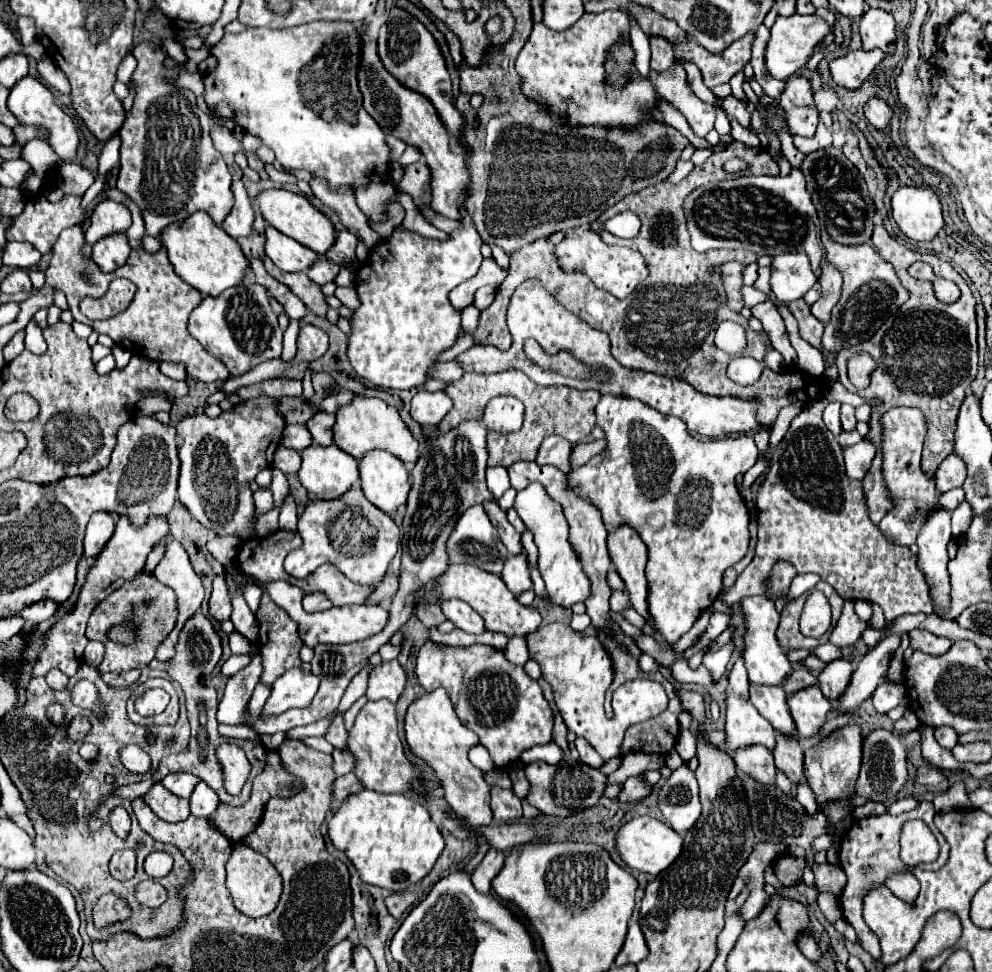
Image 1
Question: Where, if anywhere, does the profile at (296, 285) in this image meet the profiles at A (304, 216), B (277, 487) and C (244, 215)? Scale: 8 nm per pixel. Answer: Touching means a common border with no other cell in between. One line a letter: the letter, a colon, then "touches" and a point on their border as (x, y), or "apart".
A: apart
B: apart
C: apart

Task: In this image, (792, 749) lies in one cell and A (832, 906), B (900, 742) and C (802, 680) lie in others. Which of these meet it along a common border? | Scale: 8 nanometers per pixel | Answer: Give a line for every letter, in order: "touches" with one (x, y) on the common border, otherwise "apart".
A: apart
B: apart
C: apart

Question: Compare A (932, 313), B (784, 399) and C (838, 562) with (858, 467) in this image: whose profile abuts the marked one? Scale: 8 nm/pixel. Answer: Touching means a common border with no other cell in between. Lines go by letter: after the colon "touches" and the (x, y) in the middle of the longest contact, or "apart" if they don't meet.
A: touches (872, 459)
B: apart
C: touches (844, 468)

